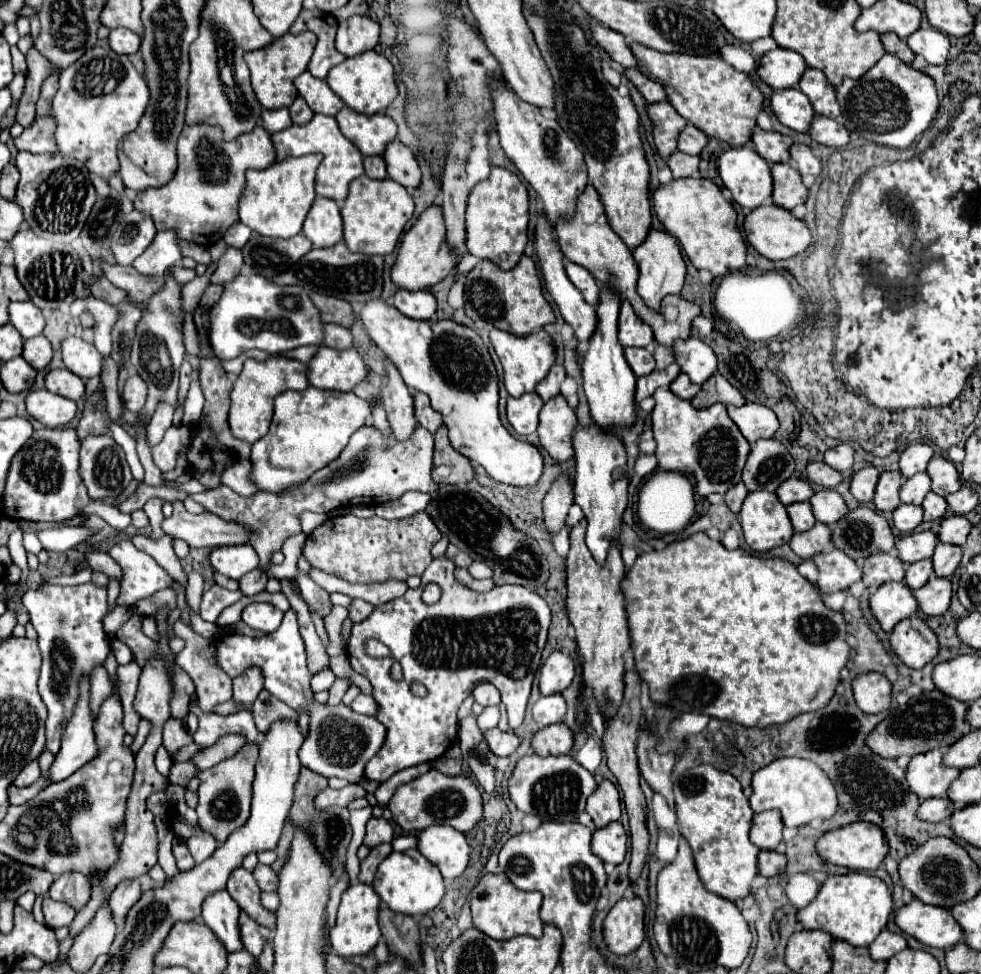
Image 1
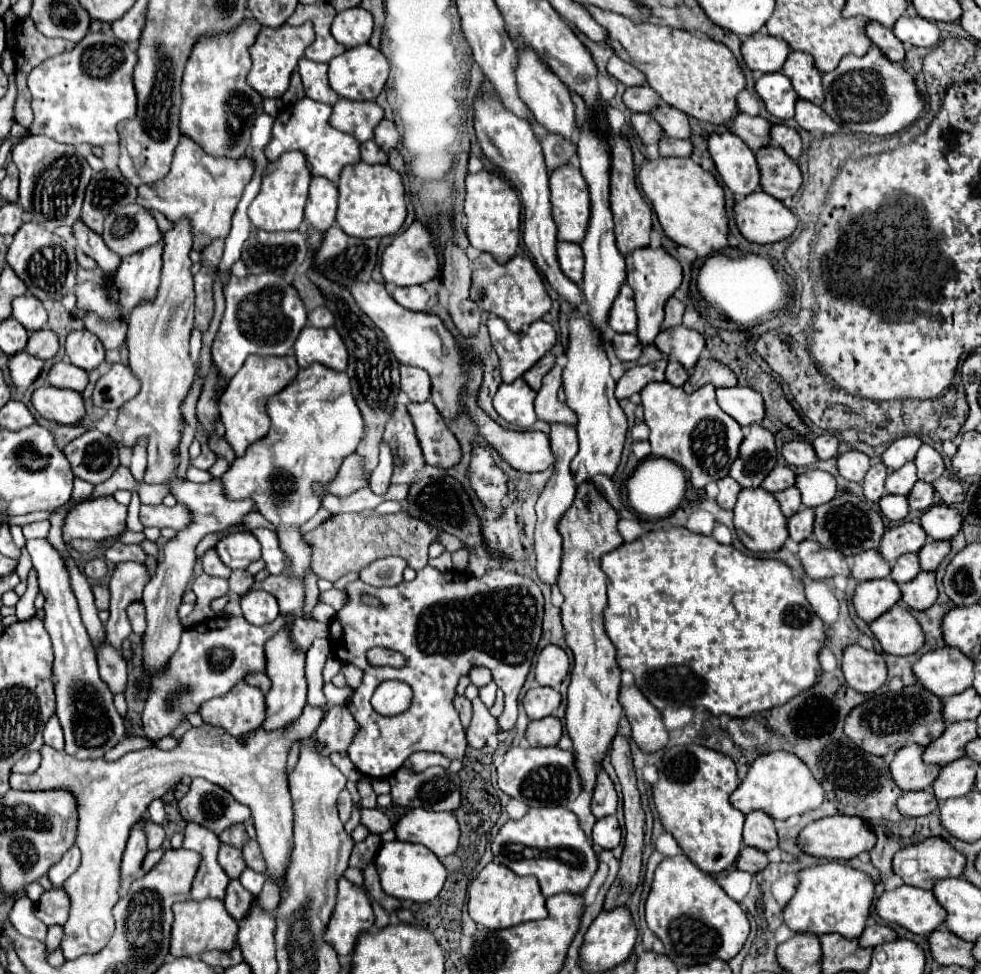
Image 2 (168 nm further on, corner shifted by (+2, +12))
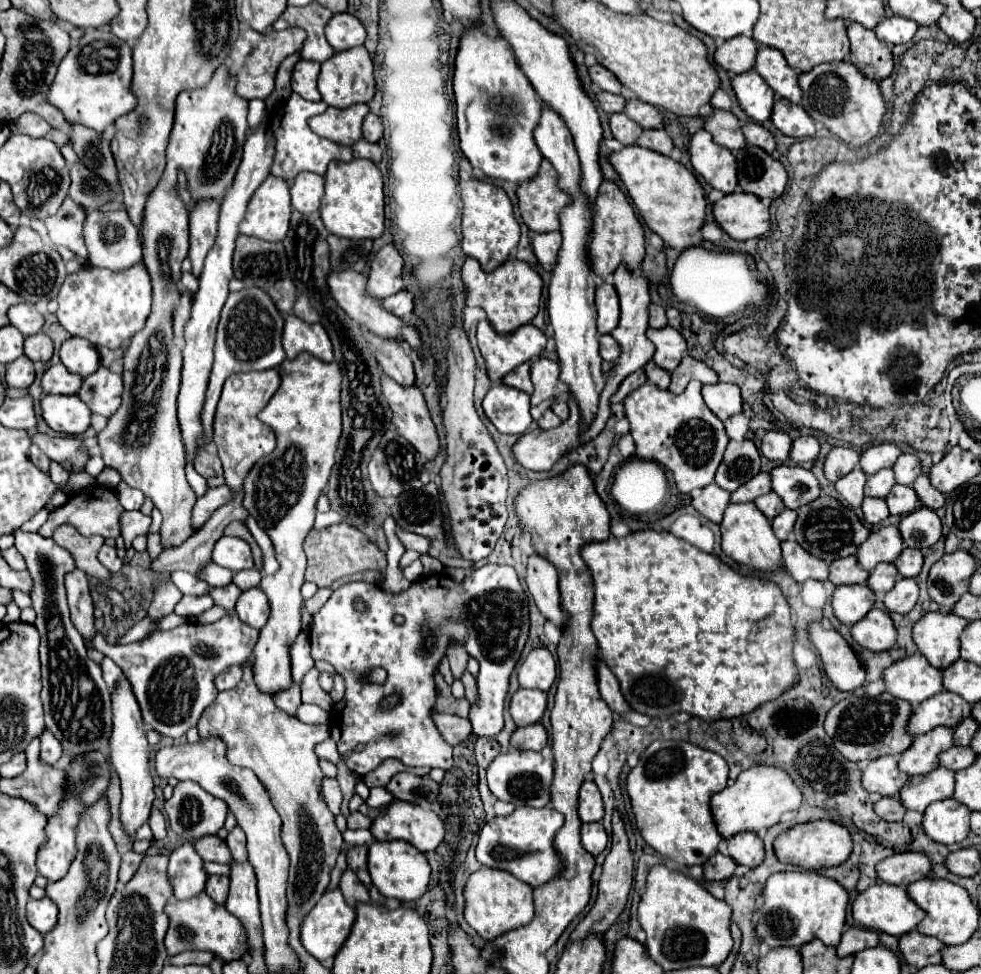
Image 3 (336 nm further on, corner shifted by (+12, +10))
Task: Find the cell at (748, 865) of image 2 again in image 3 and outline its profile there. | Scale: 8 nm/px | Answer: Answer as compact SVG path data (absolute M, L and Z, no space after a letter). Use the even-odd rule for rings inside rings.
M719 852L713 854L711 860L707 860L707 864L703 866L707 880L727 880L733 876L735 868L737 868L737 862L731 856L723 856Z

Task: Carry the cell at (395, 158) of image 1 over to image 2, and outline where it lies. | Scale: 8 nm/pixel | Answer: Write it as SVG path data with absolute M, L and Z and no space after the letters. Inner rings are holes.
M383 118L383 120L377 124L377 128L375 128L375 142L377 142L385 152L389 152L389 150L397 148L399 140L401 140L401 136L399 136L399 132L397 132L397 128L395 128L395 122Z

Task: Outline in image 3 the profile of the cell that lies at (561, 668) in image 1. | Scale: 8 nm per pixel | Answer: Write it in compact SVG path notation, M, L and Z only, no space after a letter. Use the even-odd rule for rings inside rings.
M533 648L519 666L519 684L523 688L549 690L557 678L557 664L547 648Z

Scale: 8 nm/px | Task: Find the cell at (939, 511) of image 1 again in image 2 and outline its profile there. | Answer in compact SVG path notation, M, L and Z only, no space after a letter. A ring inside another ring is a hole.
M915 482L913 490L907 494L909 498L909 508L911 510L927 510L929 506L933 506L933 498L935 498L935 490L931 484L927 482Z

